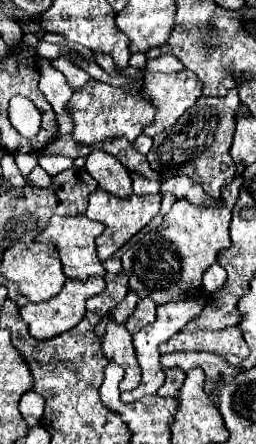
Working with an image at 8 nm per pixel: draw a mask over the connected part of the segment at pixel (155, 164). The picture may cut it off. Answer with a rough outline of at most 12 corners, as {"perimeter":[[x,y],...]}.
{"perimeter":[[238,90],[202,96],[154,136],[158,174],[188,174],[220,200],[232,182]]}

